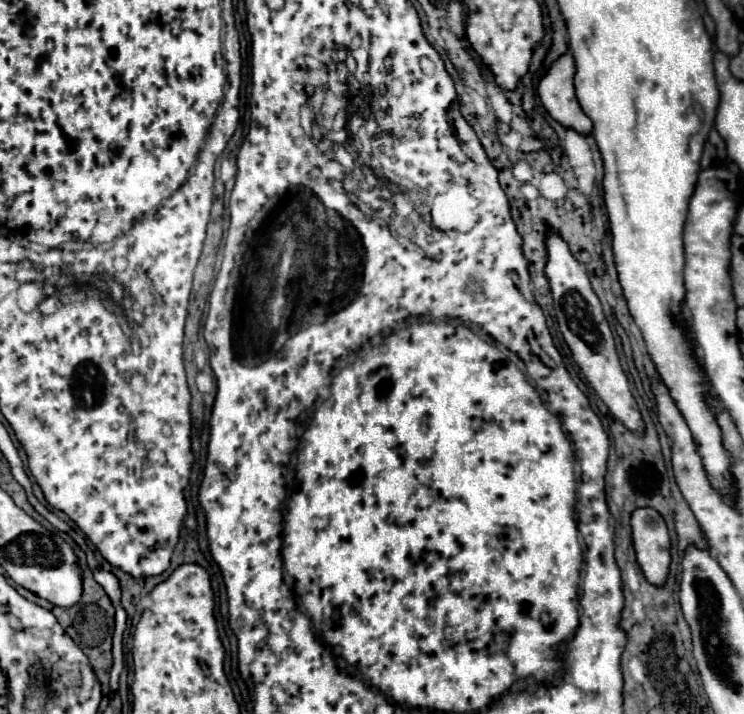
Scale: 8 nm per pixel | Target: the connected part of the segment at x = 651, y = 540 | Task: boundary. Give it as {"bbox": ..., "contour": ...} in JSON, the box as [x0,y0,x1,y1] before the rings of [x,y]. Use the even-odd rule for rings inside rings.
{"bbox":[632,507,670,585],"contour":[[[652,507],[632,513],[632,545],[644,577],[652,585],[664,585],[670,565],[670,537],[664,519]]]}

